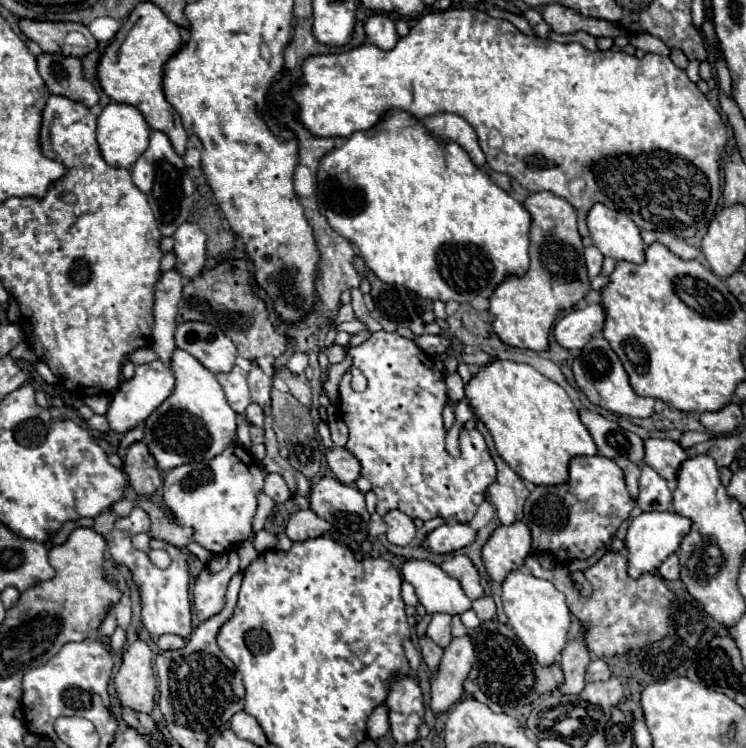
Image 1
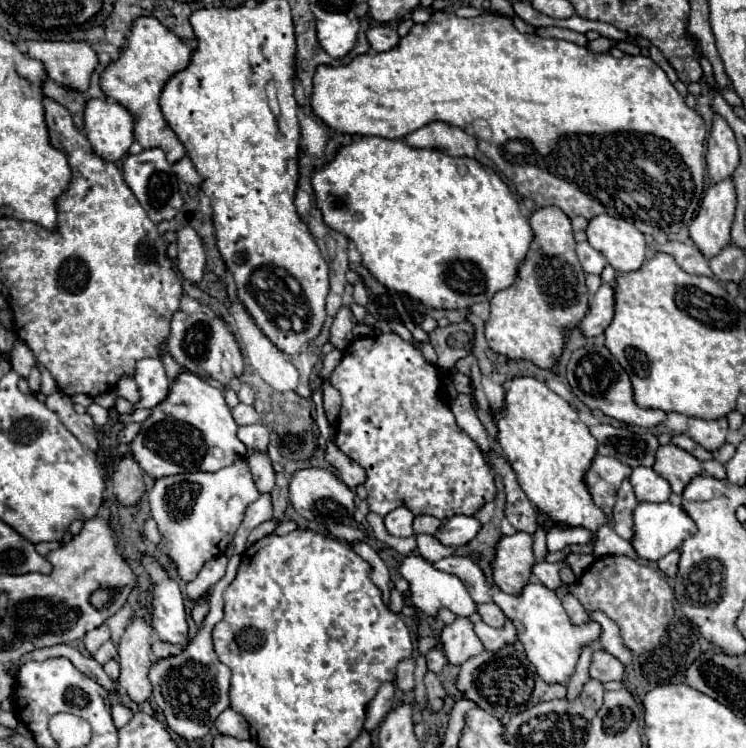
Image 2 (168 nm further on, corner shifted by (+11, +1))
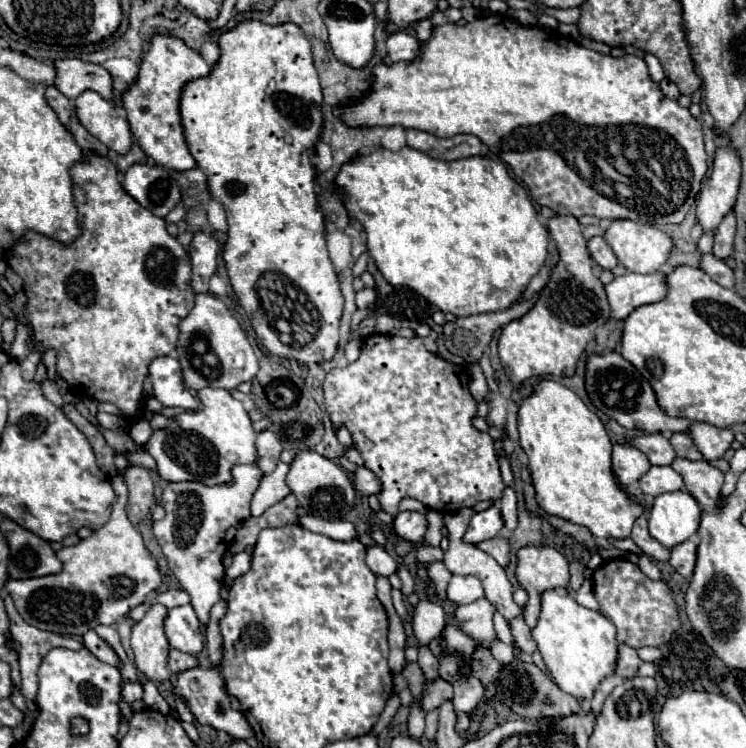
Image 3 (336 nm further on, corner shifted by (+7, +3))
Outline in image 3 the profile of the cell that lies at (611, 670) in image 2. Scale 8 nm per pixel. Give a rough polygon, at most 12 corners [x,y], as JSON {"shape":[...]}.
{"shape":[[619,645],[615,675],[631,679],[641,665],[635,649]]}

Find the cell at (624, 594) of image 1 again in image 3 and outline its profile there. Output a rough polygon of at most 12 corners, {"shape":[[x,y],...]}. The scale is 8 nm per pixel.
{"shape":[[629,559],[595,569],[593,593],[629,647],[681,625],[669,583]]}

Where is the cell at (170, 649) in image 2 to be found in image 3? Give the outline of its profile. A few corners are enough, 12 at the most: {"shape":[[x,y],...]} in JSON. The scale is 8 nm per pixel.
{"shape":[[169,651],[169,673],[191,669],[197,665],[195,655]]}

